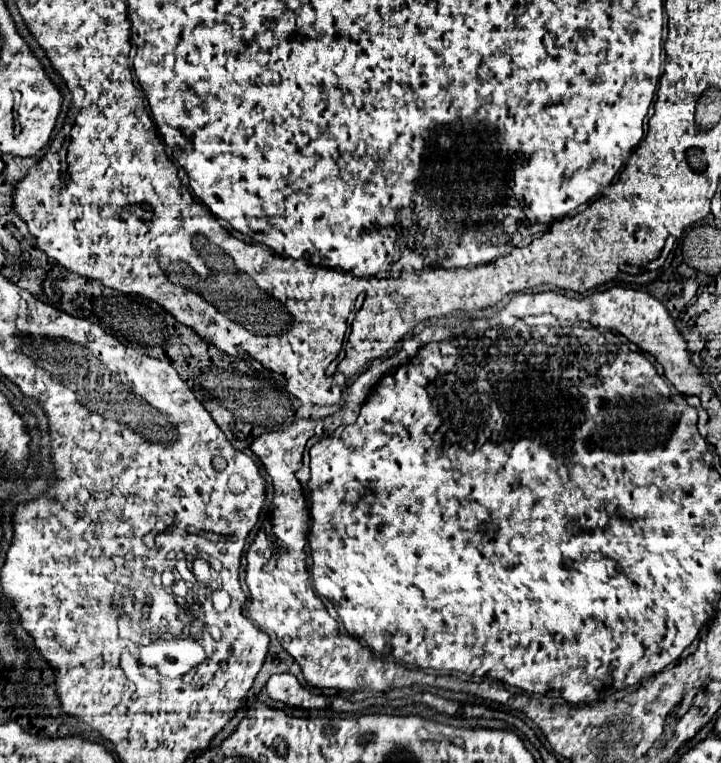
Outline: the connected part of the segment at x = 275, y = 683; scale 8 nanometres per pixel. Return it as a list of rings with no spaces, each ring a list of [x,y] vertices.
[[[279,673],[269,677],[265,689],[267,695],[275,701],[283,701],[291,707],[311,709],[311,691],[307,691],[291,673]]]

